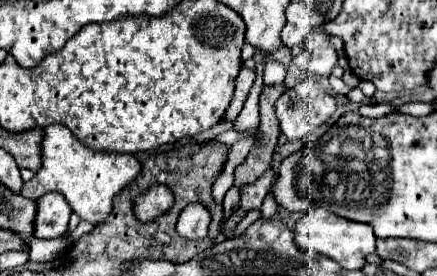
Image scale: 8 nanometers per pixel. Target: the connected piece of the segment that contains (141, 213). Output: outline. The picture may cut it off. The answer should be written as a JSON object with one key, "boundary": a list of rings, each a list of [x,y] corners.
{"boundary":[[[155,184],[133,198],[133,212],[139,222],[153,222],[171,210],[173,200],[173,190],[169,190],[169,186]]]}

